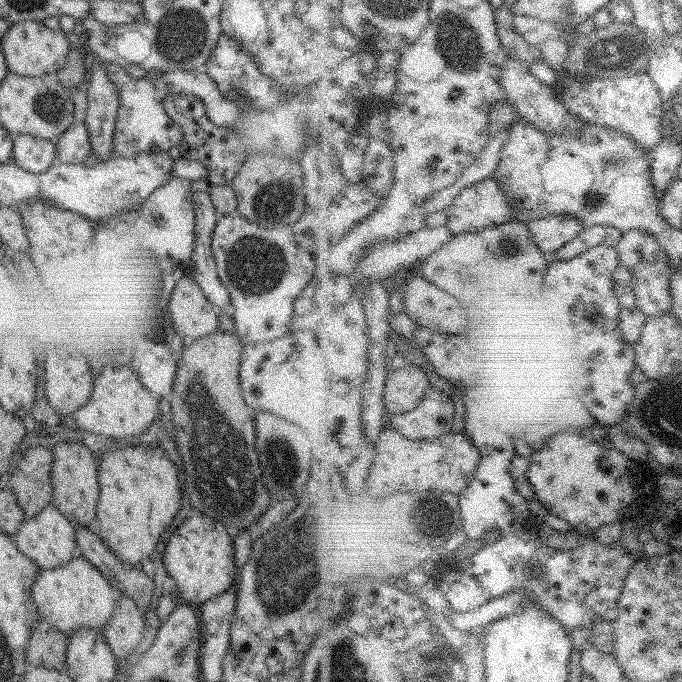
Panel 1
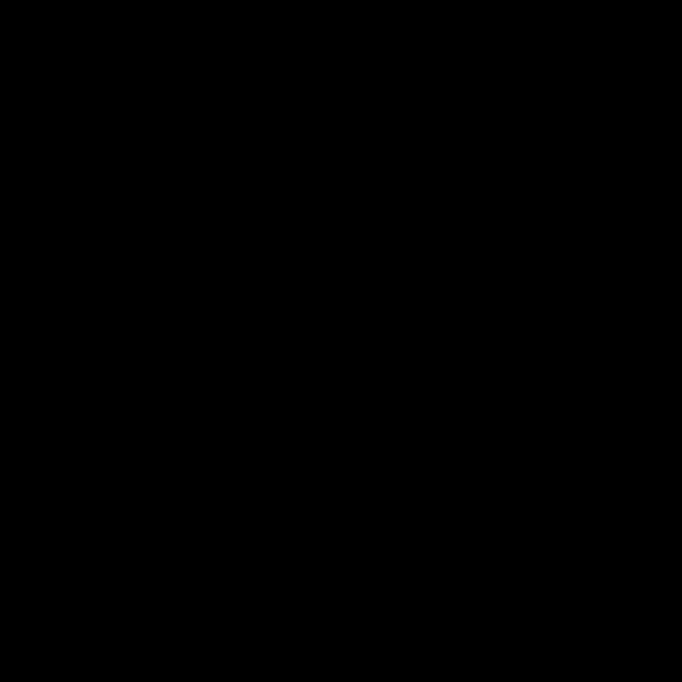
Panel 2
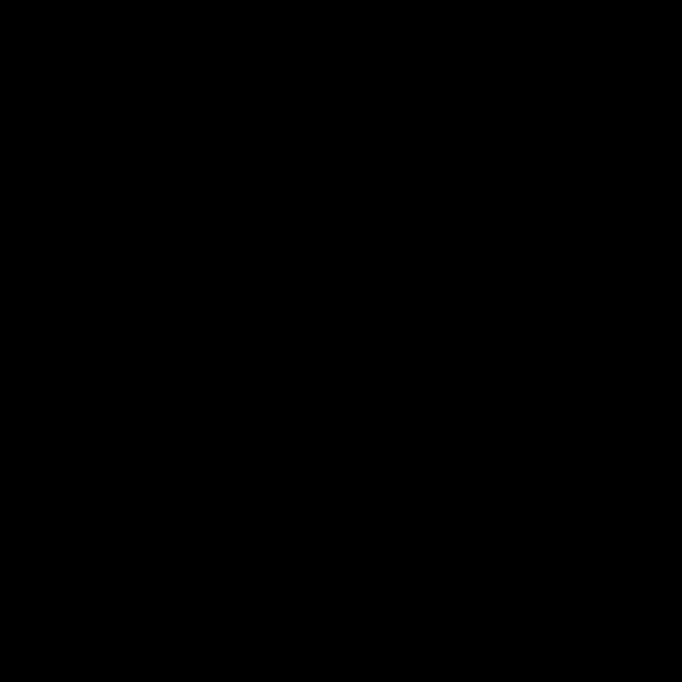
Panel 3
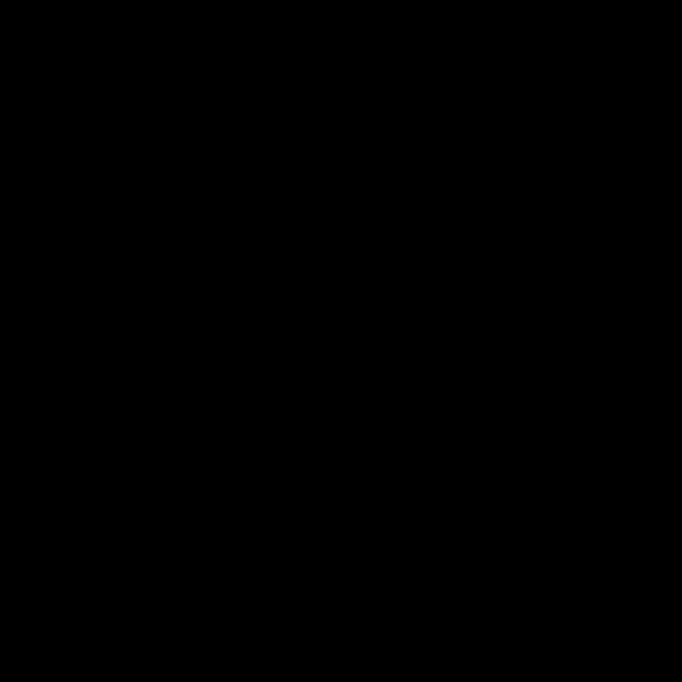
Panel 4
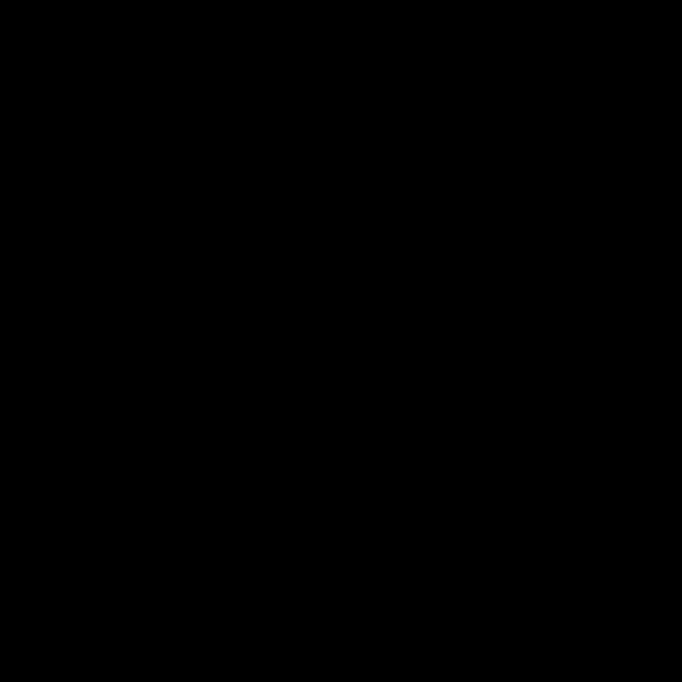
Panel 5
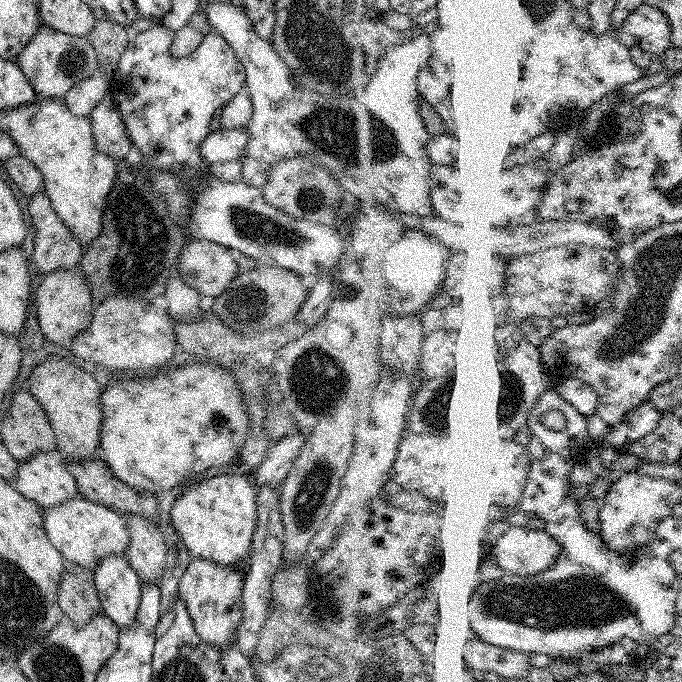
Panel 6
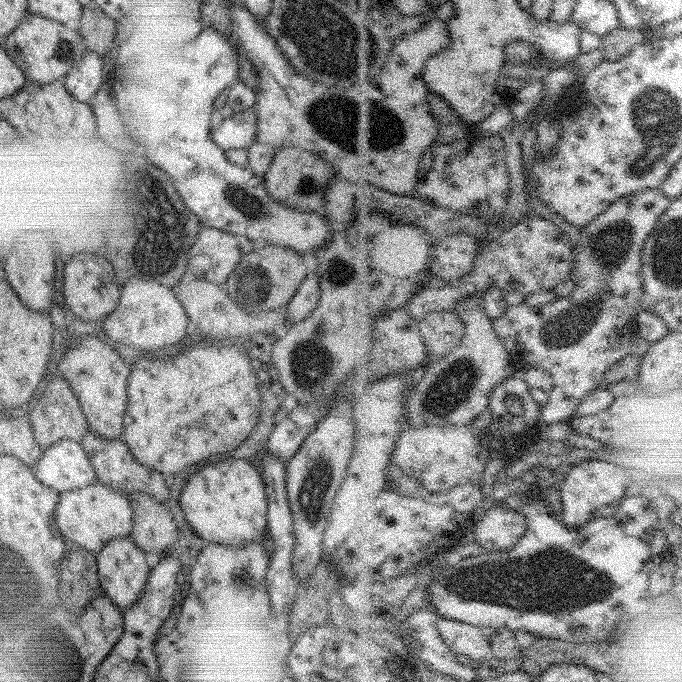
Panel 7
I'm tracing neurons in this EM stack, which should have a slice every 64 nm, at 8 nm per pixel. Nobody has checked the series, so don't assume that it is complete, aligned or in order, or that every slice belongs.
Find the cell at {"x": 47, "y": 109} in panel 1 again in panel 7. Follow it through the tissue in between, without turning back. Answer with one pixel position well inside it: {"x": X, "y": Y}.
{"x": 46, "y": 50}

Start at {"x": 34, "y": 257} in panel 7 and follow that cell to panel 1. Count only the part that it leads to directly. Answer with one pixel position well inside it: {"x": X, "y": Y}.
{"x": 15, "y": 379}

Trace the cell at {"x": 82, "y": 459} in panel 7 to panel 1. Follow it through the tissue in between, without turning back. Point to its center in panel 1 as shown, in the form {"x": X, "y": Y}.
{"x": 50, "y": 539}

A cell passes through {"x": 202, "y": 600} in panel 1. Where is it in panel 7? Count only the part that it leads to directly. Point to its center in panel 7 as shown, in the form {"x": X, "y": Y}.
{"x": 227, "y": 503}

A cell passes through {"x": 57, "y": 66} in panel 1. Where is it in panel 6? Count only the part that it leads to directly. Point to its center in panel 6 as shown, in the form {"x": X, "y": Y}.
{"x": 64, "y": 11}

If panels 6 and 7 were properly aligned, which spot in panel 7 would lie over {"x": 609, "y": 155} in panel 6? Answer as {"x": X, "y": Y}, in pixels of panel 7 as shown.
{"x": 560, "y": 135}

